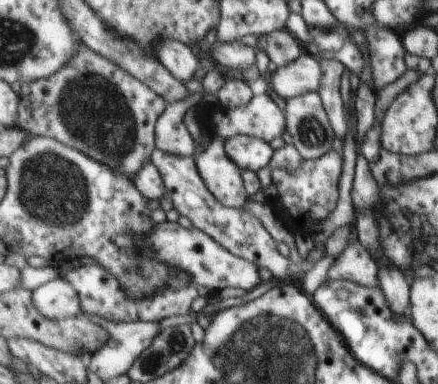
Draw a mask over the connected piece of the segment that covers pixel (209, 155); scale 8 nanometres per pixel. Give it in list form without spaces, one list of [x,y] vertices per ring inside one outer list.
[[[213,135],[206,149],[197,156],[196,163],[209,190],[226,207],[243,208],[249,202],[249,195],[243,184],[240,166],[226,153],[224,138]]]

